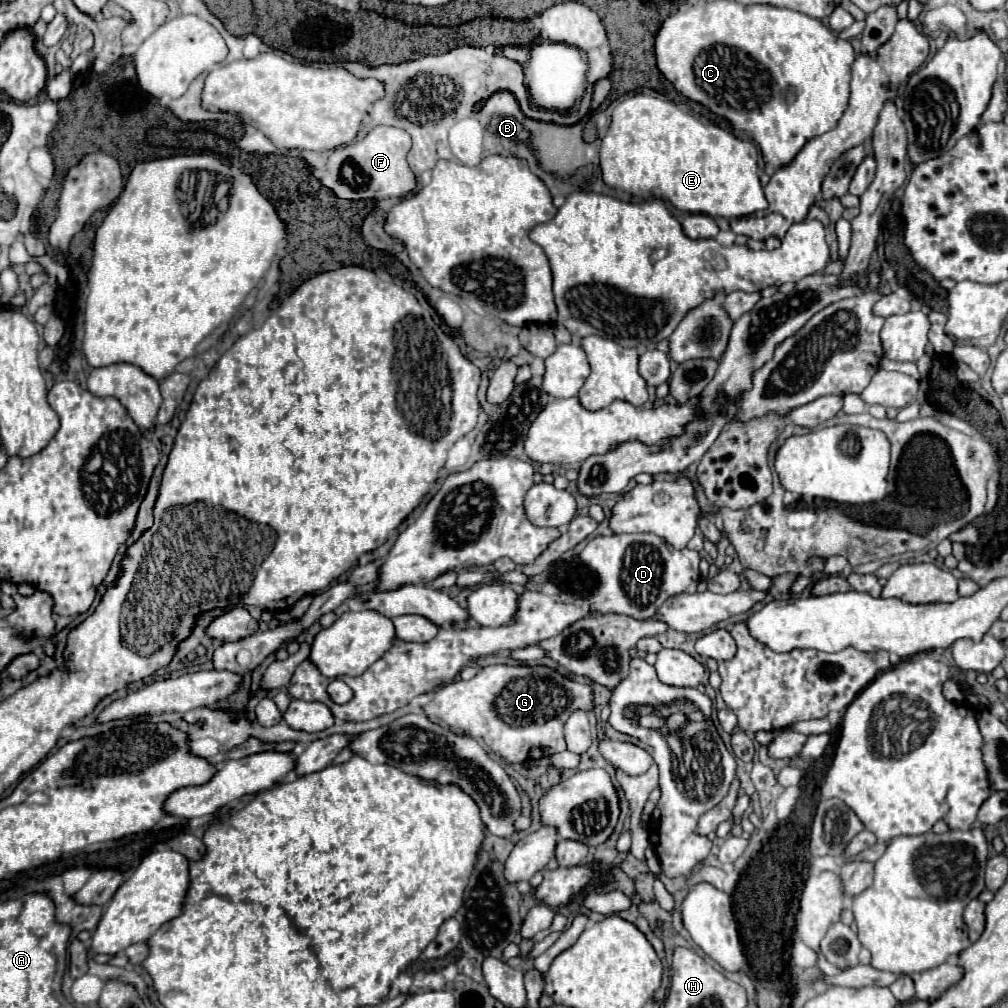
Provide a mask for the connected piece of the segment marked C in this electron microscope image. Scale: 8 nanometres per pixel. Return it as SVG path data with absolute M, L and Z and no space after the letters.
M714 1L714 3L692 5L684 11L678 11L674 15L670 15L662 23L662 27L656 35L656 67L674 85L674 89L680 95L684 95L686 99L692 99L692 101L704 105L708 111L728 119L734 131L748 131L752 135L752 139L758 143L764 163L768 163L776 169L788 165L798 155L798 151L804 147L806 141L810 141L812 137L818 137L818 135L836 127L838 119L842 117L842 113L846 111L846 105L848 105L850 67L852 67L854 59L856 59L856 55L854 55L854 49L852 49L850 41L844 41L838 35L834 35L828 27L822 25L822 21L812 19L812 17L808 17L804 13L798 13L798 11L792 11L792 9L782 9L782 7L772 7L772 5L742 5L742 3L736 3L736 1Z

